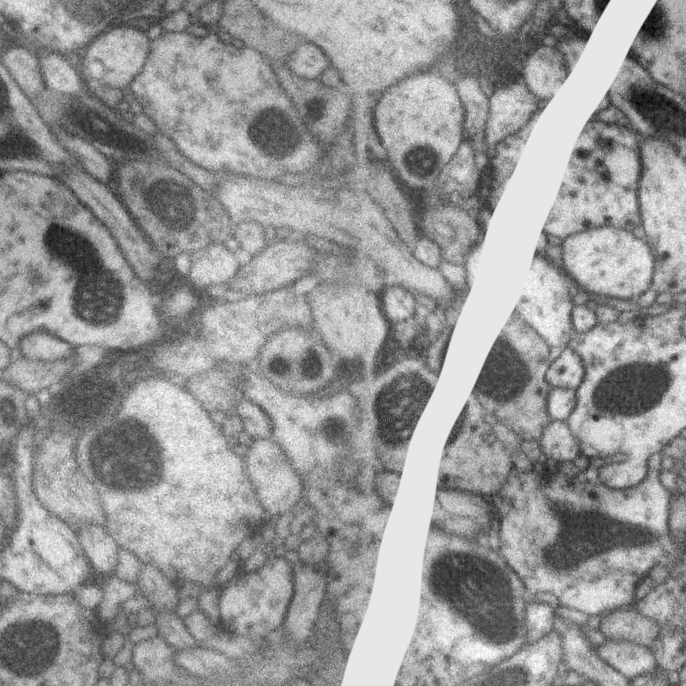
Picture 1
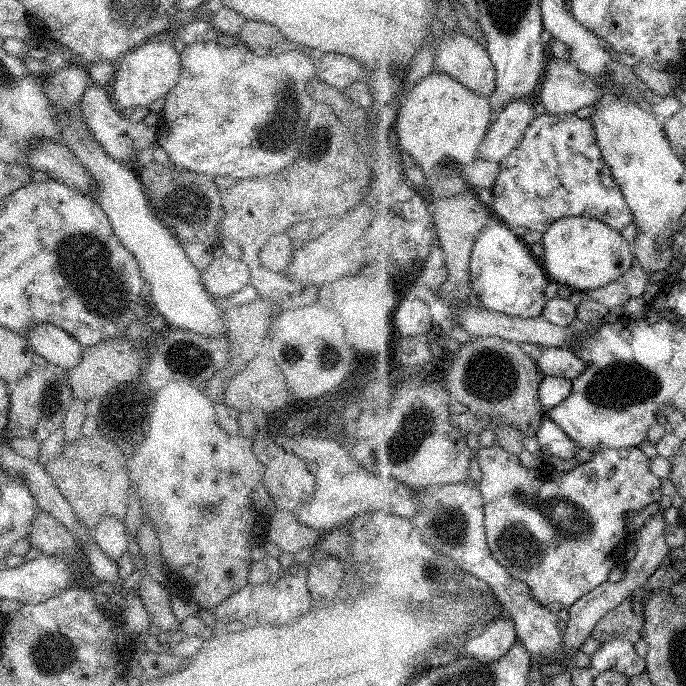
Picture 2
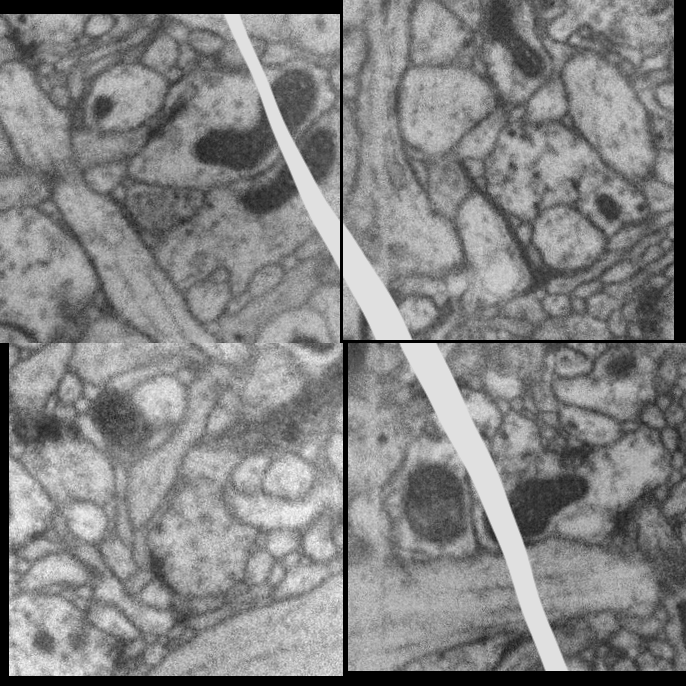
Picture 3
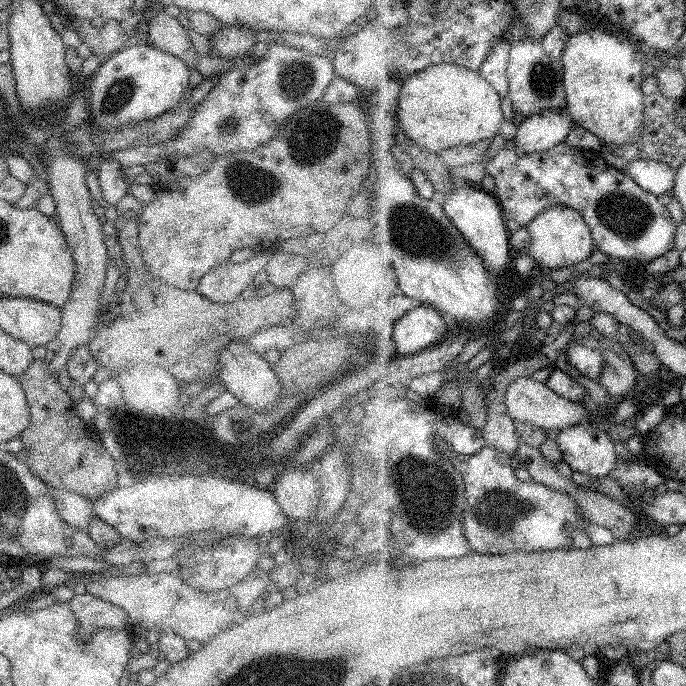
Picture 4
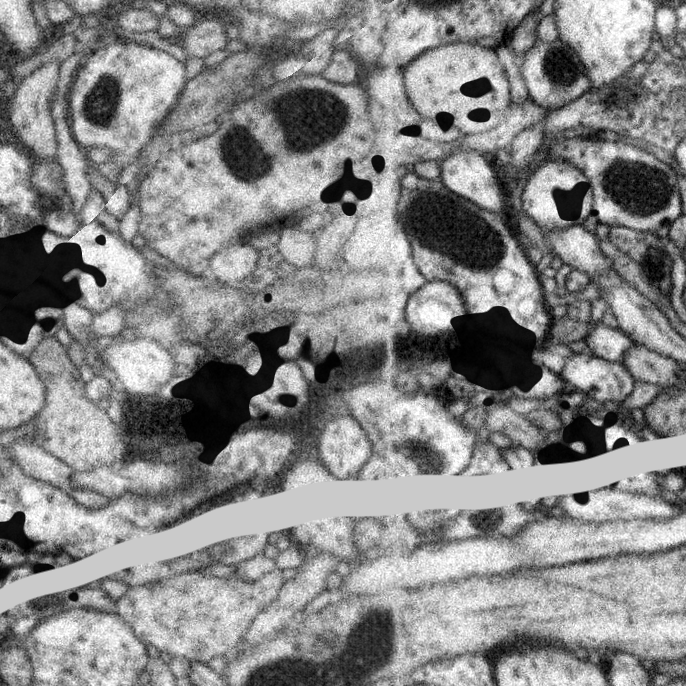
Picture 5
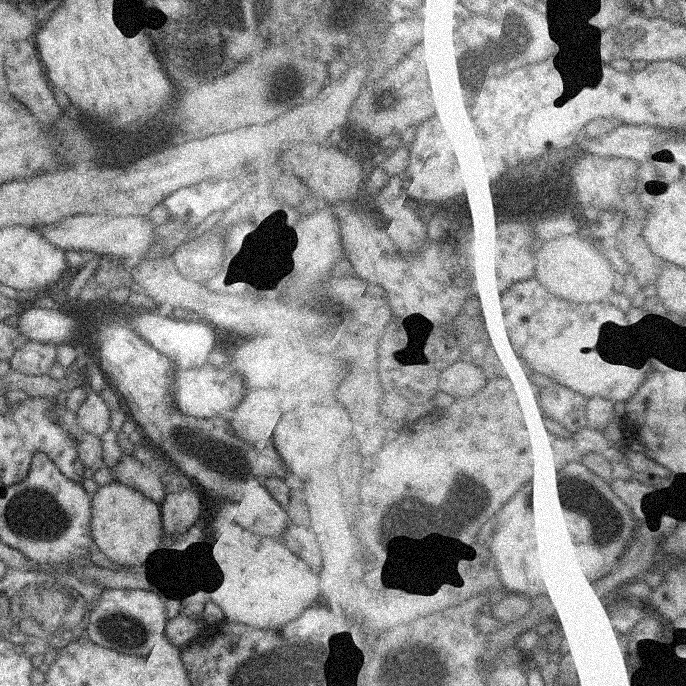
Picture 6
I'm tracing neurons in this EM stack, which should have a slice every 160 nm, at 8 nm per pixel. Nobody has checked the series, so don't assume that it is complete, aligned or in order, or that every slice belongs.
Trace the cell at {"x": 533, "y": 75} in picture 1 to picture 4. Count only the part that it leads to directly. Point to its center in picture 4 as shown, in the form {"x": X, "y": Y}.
{"x": 537, "y": 134}

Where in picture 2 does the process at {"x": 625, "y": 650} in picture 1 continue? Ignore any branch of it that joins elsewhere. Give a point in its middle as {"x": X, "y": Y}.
{"x": 620, "y": 655}

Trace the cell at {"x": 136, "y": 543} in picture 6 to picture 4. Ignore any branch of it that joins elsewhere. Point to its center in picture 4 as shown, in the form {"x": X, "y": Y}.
{"x": 561, "y": 237}

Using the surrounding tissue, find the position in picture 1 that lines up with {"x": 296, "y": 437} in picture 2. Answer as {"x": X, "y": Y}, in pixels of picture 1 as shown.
{"x": 284, "y": 432}

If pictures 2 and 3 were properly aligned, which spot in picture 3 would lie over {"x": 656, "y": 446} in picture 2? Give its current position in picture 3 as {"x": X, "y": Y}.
{"x": 673, "y": 425}

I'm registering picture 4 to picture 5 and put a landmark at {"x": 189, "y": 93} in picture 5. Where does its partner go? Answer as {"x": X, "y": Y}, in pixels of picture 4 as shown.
{"x": 202, "y": 98}

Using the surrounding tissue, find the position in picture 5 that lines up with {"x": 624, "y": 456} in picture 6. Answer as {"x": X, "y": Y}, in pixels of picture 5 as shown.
{"x": 80, "y": 181}

